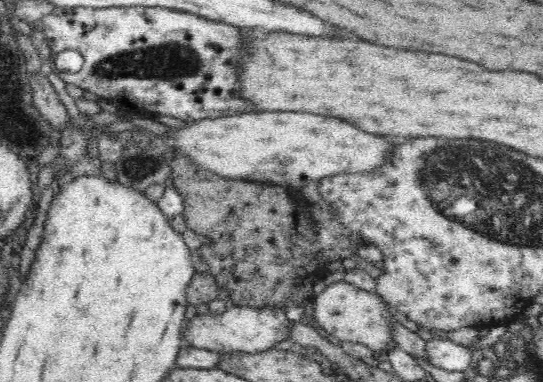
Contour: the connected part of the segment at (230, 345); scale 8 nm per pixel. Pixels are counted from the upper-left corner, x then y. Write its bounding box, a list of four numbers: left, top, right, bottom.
[183,306,292,354]

